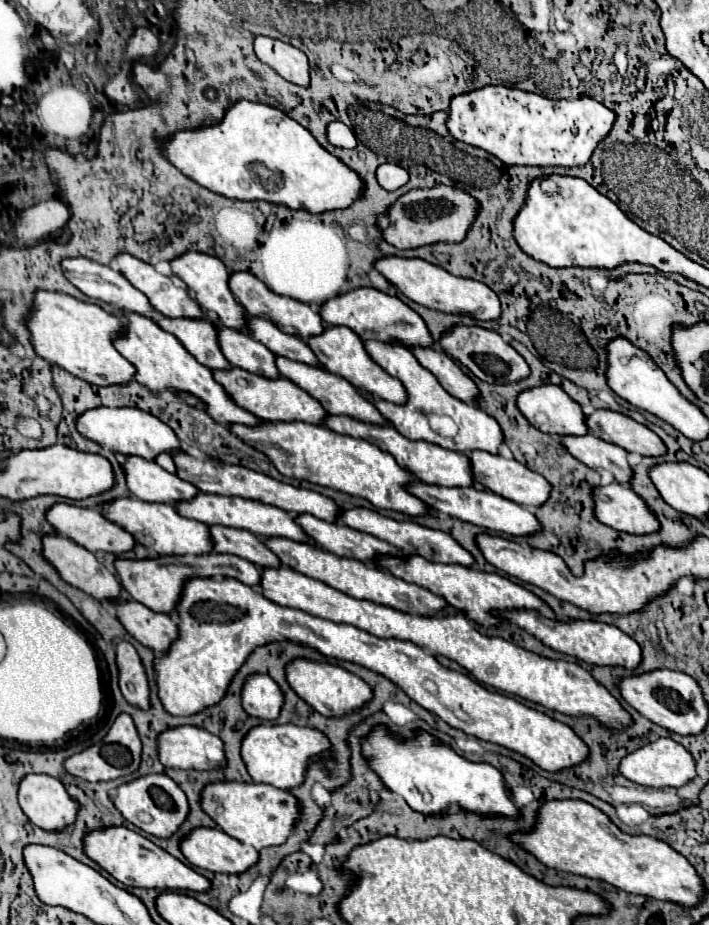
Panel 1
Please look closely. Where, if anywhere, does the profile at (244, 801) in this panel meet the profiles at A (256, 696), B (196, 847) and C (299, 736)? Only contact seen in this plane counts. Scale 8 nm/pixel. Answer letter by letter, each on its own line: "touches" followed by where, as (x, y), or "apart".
A: apart
B: touches (236, 839)
C: touches (270, 785)

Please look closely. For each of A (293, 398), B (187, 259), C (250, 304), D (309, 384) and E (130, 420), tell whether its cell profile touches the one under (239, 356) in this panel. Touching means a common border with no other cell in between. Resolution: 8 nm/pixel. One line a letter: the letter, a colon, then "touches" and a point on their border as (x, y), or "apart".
A: touches (255, 373)
B: touches (227, 326)
C: apart
D: touches (275, 365)
E: apart

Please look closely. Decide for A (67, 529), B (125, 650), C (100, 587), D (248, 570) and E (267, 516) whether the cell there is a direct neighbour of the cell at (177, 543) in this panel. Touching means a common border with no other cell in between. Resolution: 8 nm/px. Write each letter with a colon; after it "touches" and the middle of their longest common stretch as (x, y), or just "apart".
A: touches (117, 524)
B: apart
C: apart
D: touches (183, 554)
E: touches (188, 517)

